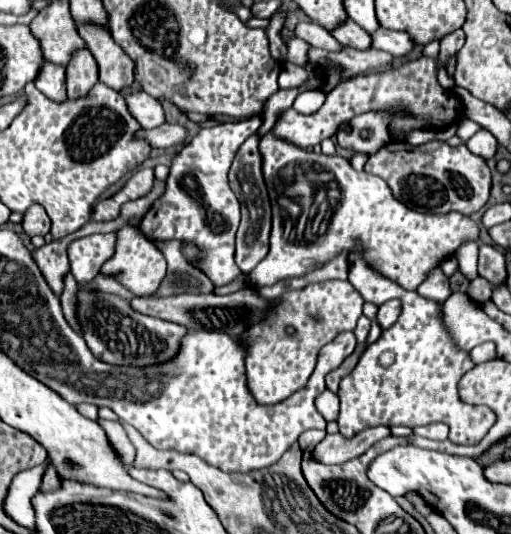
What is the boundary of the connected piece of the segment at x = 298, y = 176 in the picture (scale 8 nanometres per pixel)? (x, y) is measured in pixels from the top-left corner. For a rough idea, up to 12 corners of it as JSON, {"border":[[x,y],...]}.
{"border":[[260,140],[270,256],[250,286],[360,240],[416,290],[478,226],[420,214],[342,156]]}

